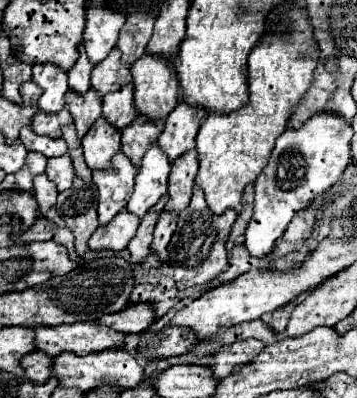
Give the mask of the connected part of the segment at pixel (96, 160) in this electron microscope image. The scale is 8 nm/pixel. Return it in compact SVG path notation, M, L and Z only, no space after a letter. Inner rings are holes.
M99 118L81 140L85 162L91 170L107 170L113 156L121 150L121 134L105 118Z

